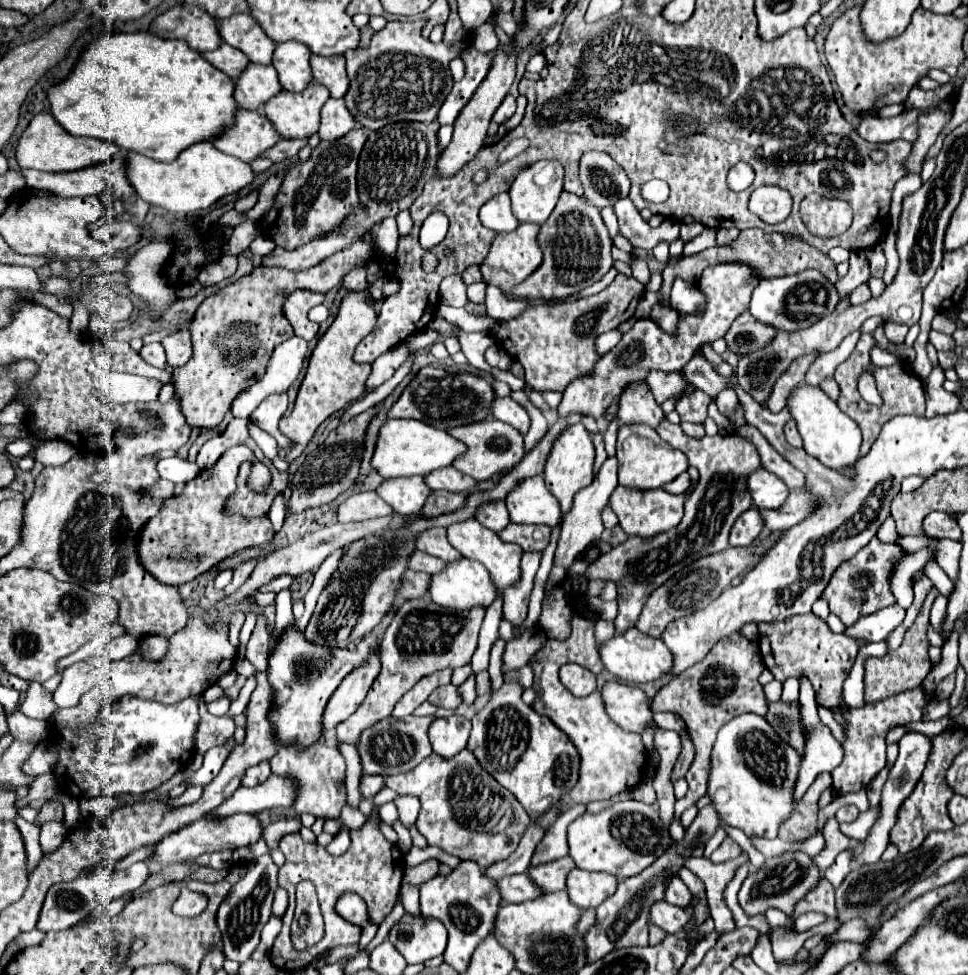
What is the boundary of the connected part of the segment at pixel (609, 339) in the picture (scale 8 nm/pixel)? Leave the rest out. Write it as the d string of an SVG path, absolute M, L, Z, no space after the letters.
M615 328L615 330L611 330L611 332L605 332L605 334L601 334L599 338L597 338L597 352L603 356L603 354L607 354L609 350L613 350L615 346L617 346L617 342L621 340L621 332Z

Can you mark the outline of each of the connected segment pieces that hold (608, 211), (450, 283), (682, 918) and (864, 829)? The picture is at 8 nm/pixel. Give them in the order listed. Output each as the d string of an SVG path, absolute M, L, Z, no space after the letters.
M607 206L605 208L602 208L601 215L604 223L609 229L610 237L614 238L615 235L619 233L619 226L616 216L613 212L613 207Z
M451 274L441 282L439 288L441 302L447 306L465 306L469 302L467 298L467 284L463 282L461 274Z
M657 900L651 904L649 922L661 926L669 934L681 934L687 920L689 920L689 912L685 908L679 908L665 900Z
M881 804L875 806L875 808L869 808L865 812L859 814L859 818L853 822L853 824L843 824L841 826L841 832L849 838L855 838L855 840L865 840L869 830L873 828L873 824L879 820L881 816Z

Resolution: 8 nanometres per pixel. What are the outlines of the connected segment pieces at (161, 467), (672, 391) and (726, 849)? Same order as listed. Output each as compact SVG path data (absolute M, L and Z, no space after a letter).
M163 458L157 462L157 472L161 478L173 482L173 484L185 484L187 480L193 480L193 476L197 476L199 468L195 462L183 460L183 458Z
M677 370L677 372L651 372L645 378L645 382L649 384L653 396L657 396L659 404L673 398L673 396L679 396L689 386L681 370Z
M725 838L723 840L723 844L713 852L713 856L711 856L711 860L713 862L727 862L727 860L731 860L731 858L735 858L735 856L739 856L741 852L735 852L735 842L731 840L731 838Z

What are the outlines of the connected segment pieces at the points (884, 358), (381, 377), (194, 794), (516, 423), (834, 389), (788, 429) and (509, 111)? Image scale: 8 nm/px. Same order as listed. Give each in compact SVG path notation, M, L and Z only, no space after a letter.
M875 347L870 352L871 362L876 366L891 366L894 364L904 365L904 361L893 354L884 354L884 351Z
M401 342L397 348L391 348L391 350L387 350L385 354L381 354L381 356L373 362L373 372L371 372L371 378L367 380L365 390L371 392L371 390L375 390L377 386L381 386L385 380L389 380L389 378L395 374L395 370L407 360L409 354L411 354L411 350L409 350L407 342Z
M191 786L179 798L175 798L175 800L169 798L169 804L173 804L173 806L177 806L177 804L191 804L191 802L197 802L201 798L201 794L203 794L203 786Z
M509 396L505 398L493 398L491 406L489 406L489 414L497 420L503 420L507 424L511 424L513 428L517 428L521 434L527 434L529 428L529 416L525 412L523 406L519 406L515 400L511 400Z
M833 376L823 378L819 386L821 386L821 390L823 390L823 392L827 392L827 394L829 394L829 398L837 400L837 396L839 396L839 384L835 382L835 378L833 378Z
M789 420L789 422L785 424L783 432L785 432L785 438L787 438L787 442L789 442L789 444L793 444L793 446L801 446L801 436L799 436L797 426L793 424L793 420Z
M507 94L505 100L501 102L501 106L495 110L495 114L493 114L493 122L503 124L507 118L513 116L513 112L515 112L515 98L513 98L511 94Z

